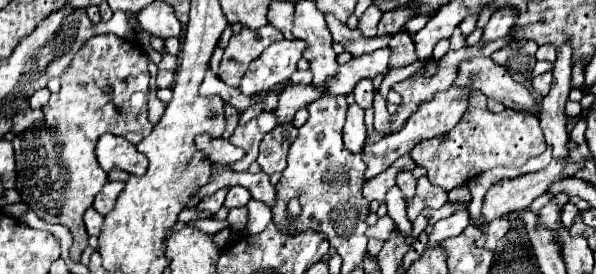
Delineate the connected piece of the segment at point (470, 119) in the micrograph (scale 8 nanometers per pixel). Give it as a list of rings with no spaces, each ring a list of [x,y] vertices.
[[[471,91],[467,101],[469,105],[461,121],[447,135],[425,139],[411,151],[411,159],[427,169],[429,181],[447,193],[493,167],[521,167],[531,157],[541,155],[547,147],[539,119],[533,113],[505,109],[495,115],[487,109],[481,91]]]

